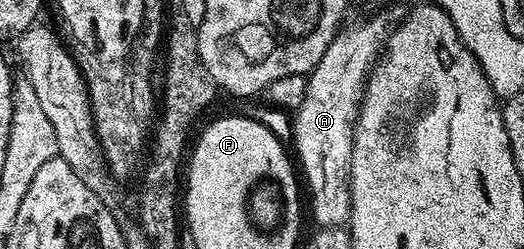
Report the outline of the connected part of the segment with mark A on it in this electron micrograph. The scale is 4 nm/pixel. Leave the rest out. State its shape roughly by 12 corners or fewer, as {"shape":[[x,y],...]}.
{"shape":[[390,31],[339,32],[309,73],[291,144],[318,229],[349,219],[353,130]]}

